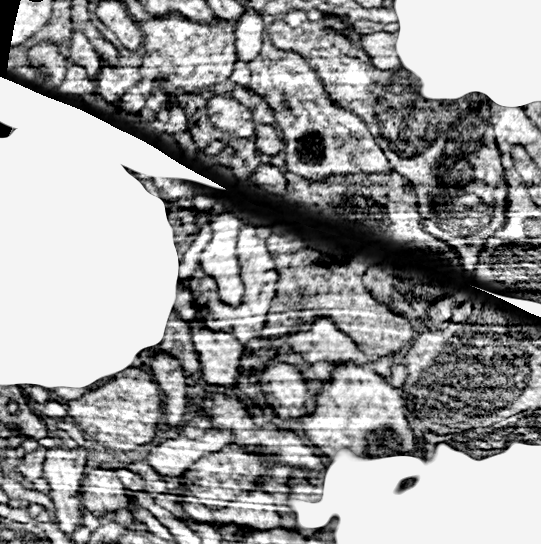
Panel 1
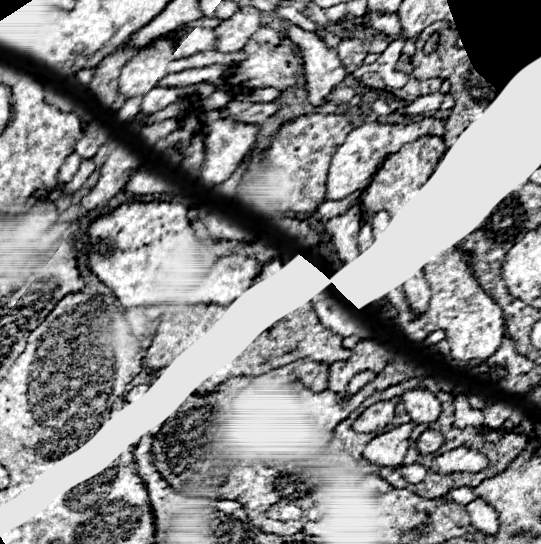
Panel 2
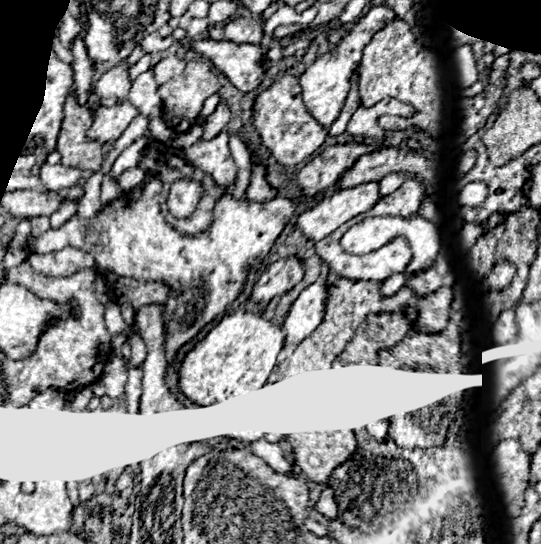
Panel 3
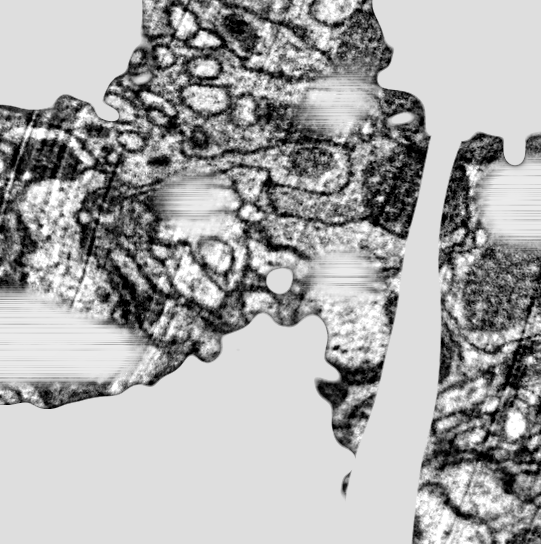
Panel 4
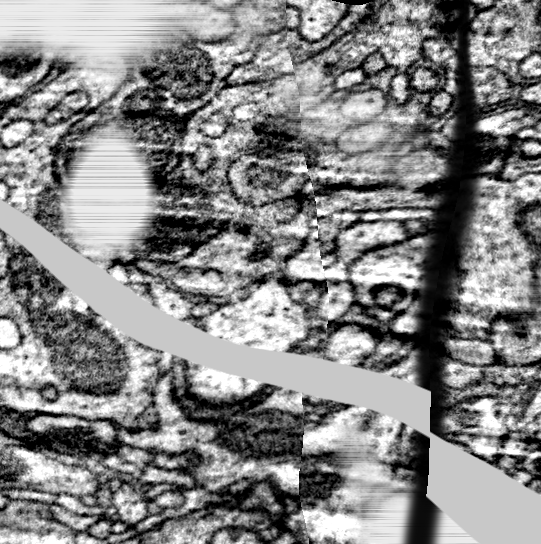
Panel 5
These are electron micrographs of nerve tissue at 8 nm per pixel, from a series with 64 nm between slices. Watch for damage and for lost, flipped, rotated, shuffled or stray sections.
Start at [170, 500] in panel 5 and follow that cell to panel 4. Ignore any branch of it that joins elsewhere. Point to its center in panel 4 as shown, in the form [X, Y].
[467, 441]

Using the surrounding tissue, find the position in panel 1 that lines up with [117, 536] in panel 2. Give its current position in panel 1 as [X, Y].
[528, 256]

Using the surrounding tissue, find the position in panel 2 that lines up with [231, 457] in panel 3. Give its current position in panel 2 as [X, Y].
[107, 313]

